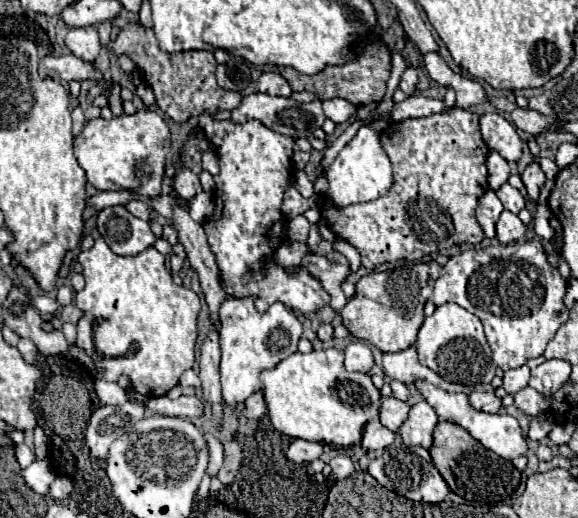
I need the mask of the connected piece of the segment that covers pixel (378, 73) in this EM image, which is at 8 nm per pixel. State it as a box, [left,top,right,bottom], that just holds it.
[280,40,392,106]

